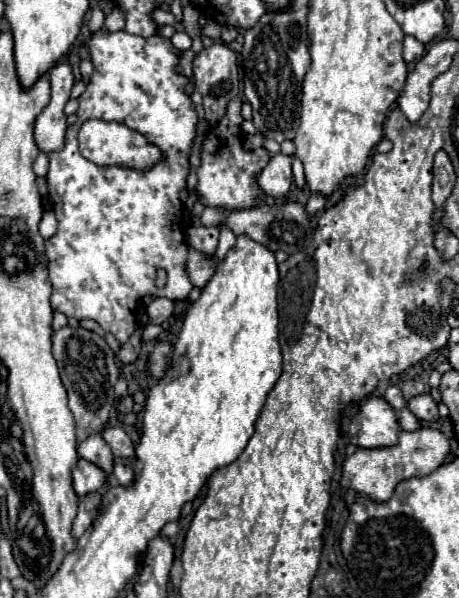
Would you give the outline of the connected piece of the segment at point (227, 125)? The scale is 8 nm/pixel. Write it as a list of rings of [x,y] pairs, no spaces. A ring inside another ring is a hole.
[[[240,99],[230,101],[226,115],[218,121],[218,125],[214,125],[212,133],[204,139],[196,193],[198,193],[198,201],[206,207],[216,205],[224,209],[248,209],[248,207],[264,203],[264,193],[256,185],[254,173],[260,173],[266,167],[270,155],[262,147],[256,151],[244,151],[242,139],[240,139],[240,121],[242,121],[240,105],[242,105]]]

